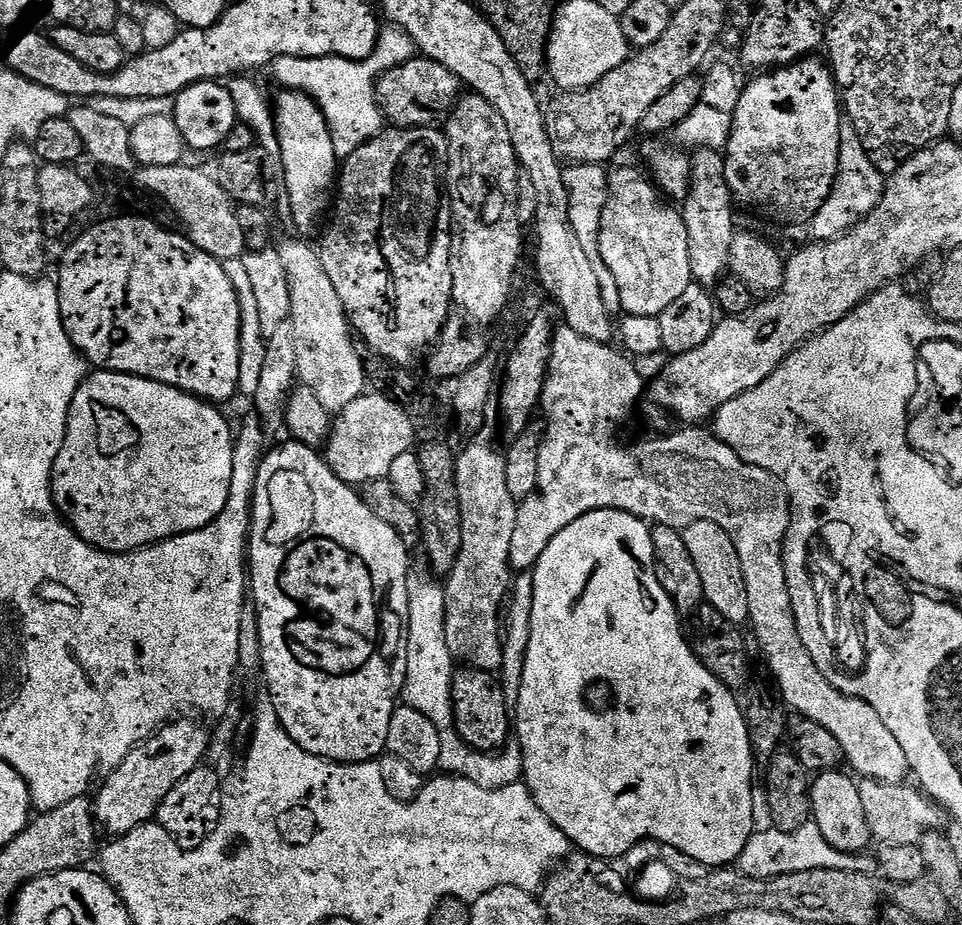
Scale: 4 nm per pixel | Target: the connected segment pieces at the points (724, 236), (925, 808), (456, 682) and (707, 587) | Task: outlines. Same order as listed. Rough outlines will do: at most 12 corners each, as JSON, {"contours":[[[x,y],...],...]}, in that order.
{"contours":[[[692,156],[682,201],[693,281],[729,271],[738,225],[724,156]],[[861,779],[880,844],[915,844],[946,820],[919,787]],[[491,672],[452,674],[461,739],[495,753],[510,740],[510,697]],[[695,520],[682,531],[706,603],[747,625],[742,562],[722,526]]]}

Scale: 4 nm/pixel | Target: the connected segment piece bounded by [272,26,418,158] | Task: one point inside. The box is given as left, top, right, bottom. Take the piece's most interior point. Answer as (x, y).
(345, 90)

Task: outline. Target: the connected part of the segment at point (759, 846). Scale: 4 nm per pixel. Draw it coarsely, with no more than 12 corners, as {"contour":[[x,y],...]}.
{"contour":[[815,822],[753,832],[738,867],[750,878],[798,870],[871,873]]}

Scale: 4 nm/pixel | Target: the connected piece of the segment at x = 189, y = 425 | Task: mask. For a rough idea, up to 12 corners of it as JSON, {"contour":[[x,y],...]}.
{"contour":[[129,372],[74,394],[52,499],[101,552],[214,522],[234,428]]}

